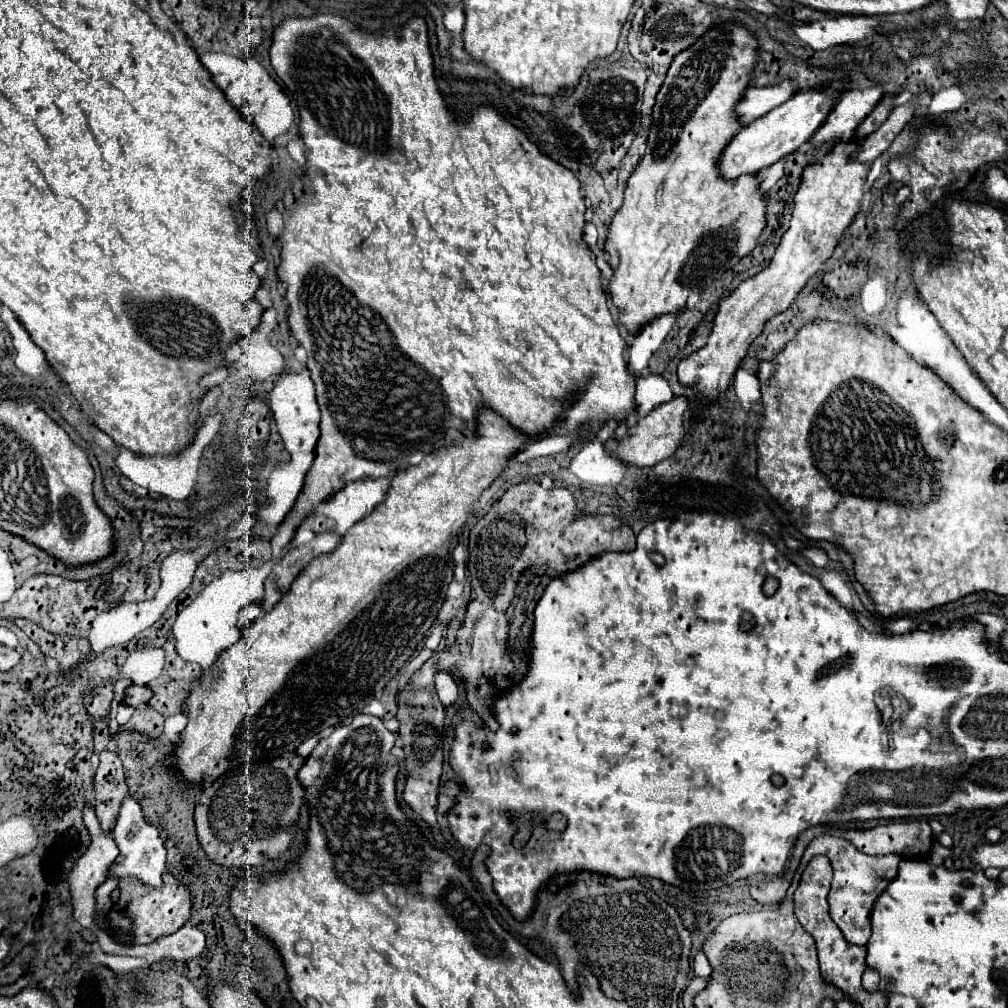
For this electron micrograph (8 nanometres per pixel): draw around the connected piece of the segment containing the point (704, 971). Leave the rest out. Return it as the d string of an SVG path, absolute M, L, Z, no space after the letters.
M697 953L695 955L695 961L693 961L693 971L697 977L709 977L711 973L711 965L707 961L707 957L703 953Z

